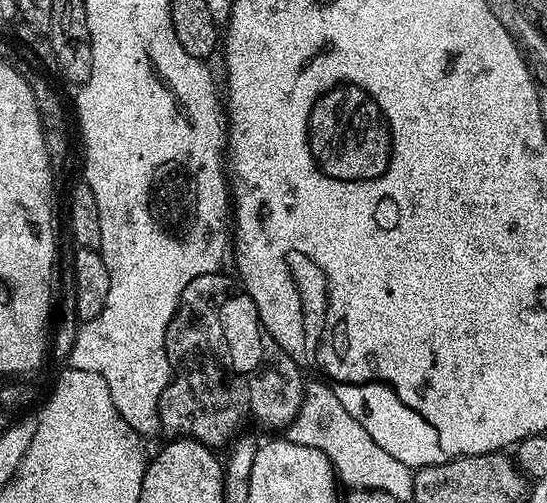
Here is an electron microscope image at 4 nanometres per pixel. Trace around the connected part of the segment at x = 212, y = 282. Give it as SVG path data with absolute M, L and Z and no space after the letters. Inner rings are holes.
M216 271L212 274L200 274L200 278L192 278L192 282L188 282L188 286L184 286L184 290L180 294L178 309L174 311L174 316L170 319L170 325L166 331L166 353L170 359L172 375L170 385L164 390L164 394L158 403L158 422L161 431L163 433L167 432L167 437L199 440L206 447L215 450L221 449L221 444L223 446L229 445L243 431L242 423L249 416L262 428L279 428L279 430L289 428L290 423L298 416L302 400L306 396L307 385L307 381L305 379L302 380L302 376L304 376L303 369L299 368L297 362L274 341L272 334L266 332L265 326L258 318L256 302L252 302L250 295L247 294L245 288L233 275L230 275L231 277L222 275L221 271Z

